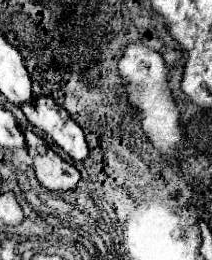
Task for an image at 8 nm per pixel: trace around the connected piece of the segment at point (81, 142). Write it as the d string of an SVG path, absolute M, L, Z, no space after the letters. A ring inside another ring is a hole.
M39 96L37 104L27 104L21 108L27 120L51 136L51 140L63 148L73 160L83 162L89 154L85 134L81 126L67 114L65 108L57 106L51 98Z

